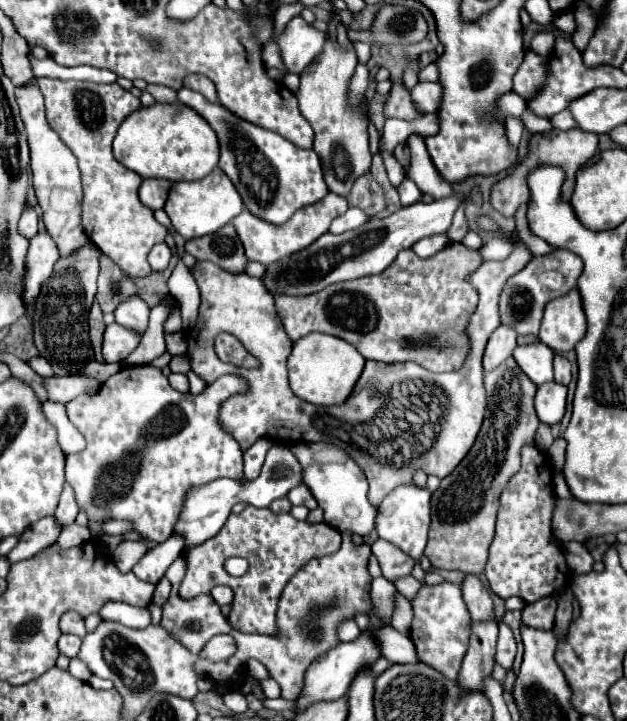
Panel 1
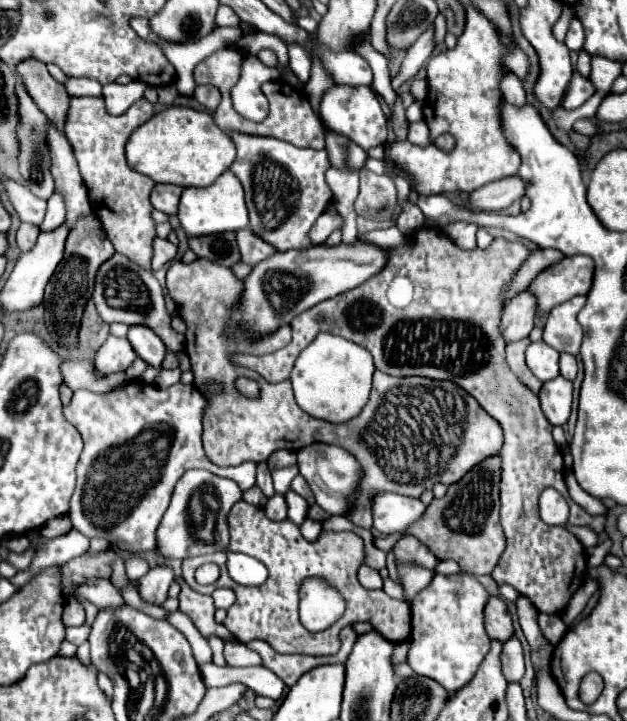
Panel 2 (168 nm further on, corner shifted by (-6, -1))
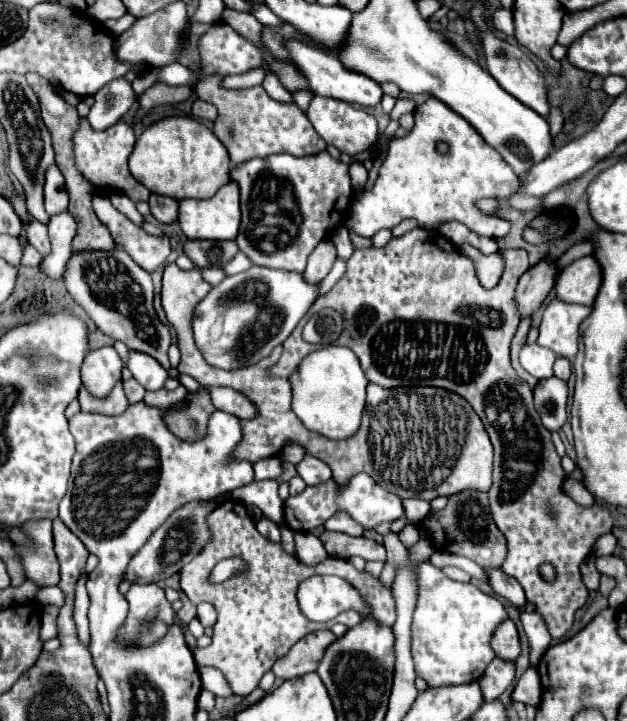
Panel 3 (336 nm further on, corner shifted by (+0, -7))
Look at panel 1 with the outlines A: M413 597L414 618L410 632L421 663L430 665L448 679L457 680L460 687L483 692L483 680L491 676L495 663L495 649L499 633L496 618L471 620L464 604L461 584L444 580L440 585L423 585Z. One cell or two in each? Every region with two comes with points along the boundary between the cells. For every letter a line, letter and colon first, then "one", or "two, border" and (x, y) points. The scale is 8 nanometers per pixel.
A: two, border (471, 620), (468, 642), (457, 679)

